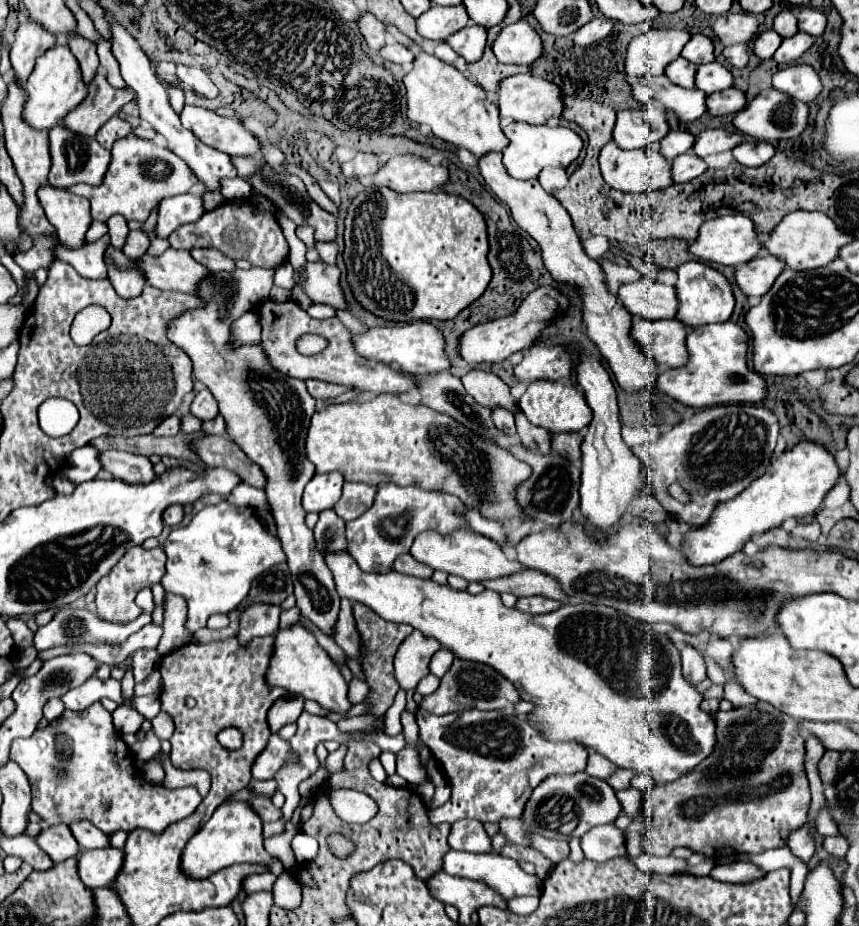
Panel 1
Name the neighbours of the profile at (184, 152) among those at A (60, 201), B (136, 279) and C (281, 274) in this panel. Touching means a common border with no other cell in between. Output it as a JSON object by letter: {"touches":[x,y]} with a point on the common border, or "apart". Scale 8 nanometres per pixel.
{"A":"apart","B":"apart","C":"apart"}

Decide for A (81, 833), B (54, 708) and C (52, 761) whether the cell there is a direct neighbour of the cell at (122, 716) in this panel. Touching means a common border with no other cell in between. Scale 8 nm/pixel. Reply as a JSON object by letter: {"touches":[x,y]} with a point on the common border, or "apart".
{"A":"apart","B":"apart","C":{"touches":[114,725]}}

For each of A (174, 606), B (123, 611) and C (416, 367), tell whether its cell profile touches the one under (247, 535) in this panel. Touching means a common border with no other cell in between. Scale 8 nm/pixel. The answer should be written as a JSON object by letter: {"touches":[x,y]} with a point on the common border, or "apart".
{"A":{"touches":[186,606]},"B":{"touches":[165,561]},"C":"apart"}

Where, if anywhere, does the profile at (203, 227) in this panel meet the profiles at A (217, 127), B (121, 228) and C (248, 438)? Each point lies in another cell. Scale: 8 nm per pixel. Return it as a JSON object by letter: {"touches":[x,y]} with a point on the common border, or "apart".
{"A":"apart","B":"apart","C":{"touches":[264,267]}}

